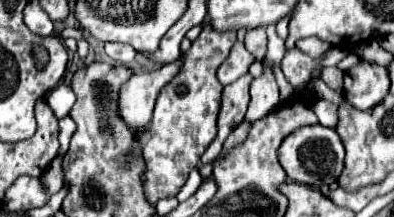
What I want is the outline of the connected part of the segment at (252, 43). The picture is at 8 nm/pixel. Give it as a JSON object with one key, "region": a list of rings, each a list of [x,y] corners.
{"region":[[[248,31],[248,33],[246,33],[246,39],[244,39],[244,45],[246,45],[246,49],[248,49],[258,61],[262,61],[264,55],[266,55],[266,45],[268,45],[266,31]]]}

